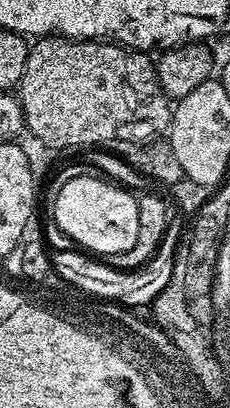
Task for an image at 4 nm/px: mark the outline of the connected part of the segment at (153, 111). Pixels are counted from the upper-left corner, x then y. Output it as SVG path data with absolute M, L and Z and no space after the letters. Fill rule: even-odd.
M38 38L29 49L19 98L25 114L24 126L30 136L40 136L49 143L69 143L73 149L113 143L116 139L121 145L147 143L168 132L171 118L171 100L157 86L154 60L144 51L130 51L128 47L108 41Z

